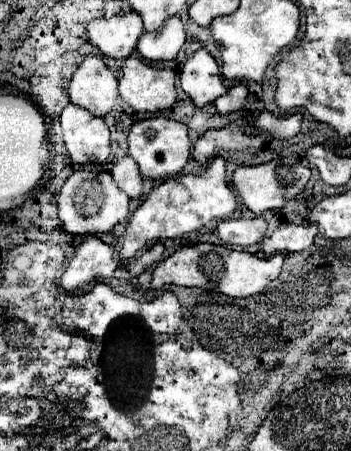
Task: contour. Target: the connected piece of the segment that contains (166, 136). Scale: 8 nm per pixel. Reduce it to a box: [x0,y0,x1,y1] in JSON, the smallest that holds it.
[128,118,192,180]

